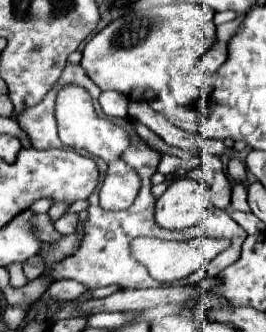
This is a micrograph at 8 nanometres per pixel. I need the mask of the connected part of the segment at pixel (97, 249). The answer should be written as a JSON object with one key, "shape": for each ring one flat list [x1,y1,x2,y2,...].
{"shape":[[133,131,133,141,131,145,125,149,123,159,127,165,131,165,143,185,141,191,133,203,133,207,129,211,105,211,99,207,99,191,95,191,93,195,89,195,89,217,85,221,85,235,83,241,79,245,79,249,61,259,59,263,55,263,49,269,49,279,51,281,59,281,59,279,75,279,83,285,87,285,89,289,95,287,105,287,105,285,119,285,123,289,145,289,145,287,159,287,161,283,153,281,151,275,145,271,145,267,141,267,141,263,137,263,135,259,131,259,129,255,129,239,135,237,159,237,159,239,189,239,187,233,183,231,165,231,161,227,157,227,153,223,153,211,155,211,155,199,151,197,151,175,157,171,157,163,159,163,159,153,151,151,149,147,145,147,139,139,139,135]]}

